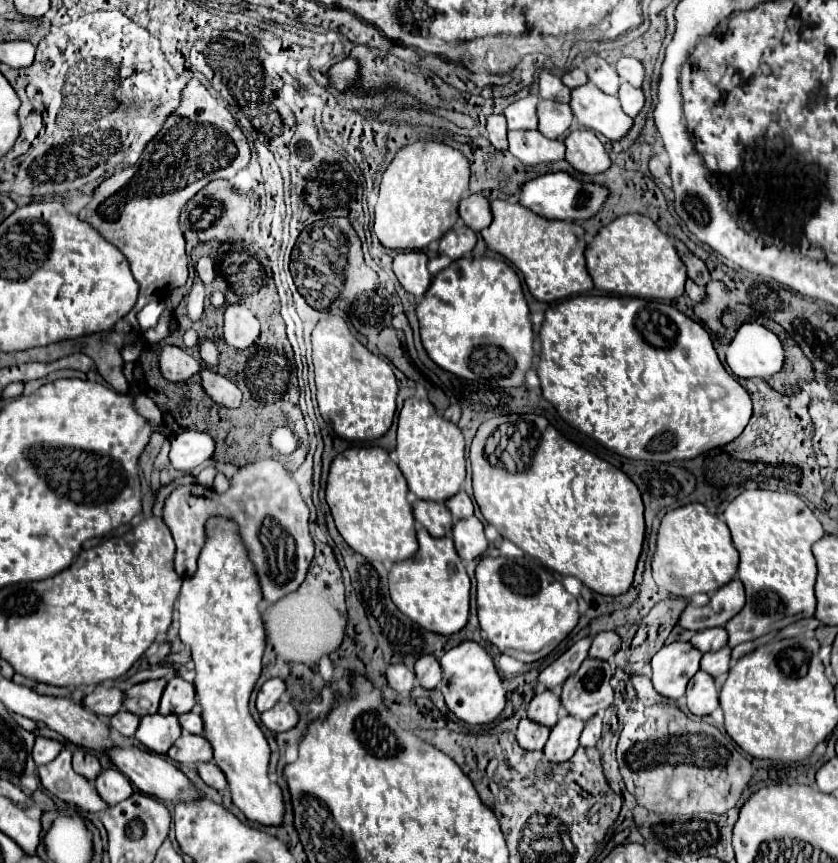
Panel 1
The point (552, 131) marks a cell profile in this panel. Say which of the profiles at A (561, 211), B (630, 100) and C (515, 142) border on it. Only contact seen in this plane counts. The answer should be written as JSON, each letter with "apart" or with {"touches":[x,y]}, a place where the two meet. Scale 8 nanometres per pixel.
{"A":"apart","B":"apart","C":{"touches":[548,138]}}

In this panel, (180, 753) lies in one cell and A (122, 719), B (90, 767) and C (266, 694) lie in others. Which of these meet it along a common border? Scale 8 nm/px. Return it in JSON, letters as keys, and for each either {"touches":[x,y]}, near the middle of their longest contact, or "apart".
{"A":"apart","B":"apart","C":"apart"}

